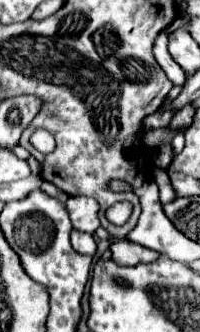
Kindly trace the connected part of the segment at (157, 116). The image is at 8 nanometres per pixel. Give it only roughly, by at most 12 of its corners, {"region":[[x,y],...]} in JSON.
{"region":[[157,111],[143,119],[145,129],[167,127],[175,111]]}

